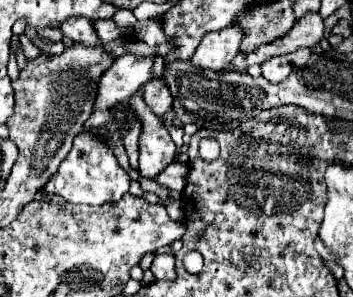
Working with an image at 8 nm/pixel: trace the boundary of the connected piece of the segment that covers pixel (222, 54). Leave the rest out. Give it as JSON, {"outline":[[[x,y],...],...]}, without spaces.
{"outline":[[[226,27],[214,33],[204,35],[202,43],[192,55],[192,65],[200,69],[224,71],[232,59],[240,53],[242,29],[240,27]]]}

